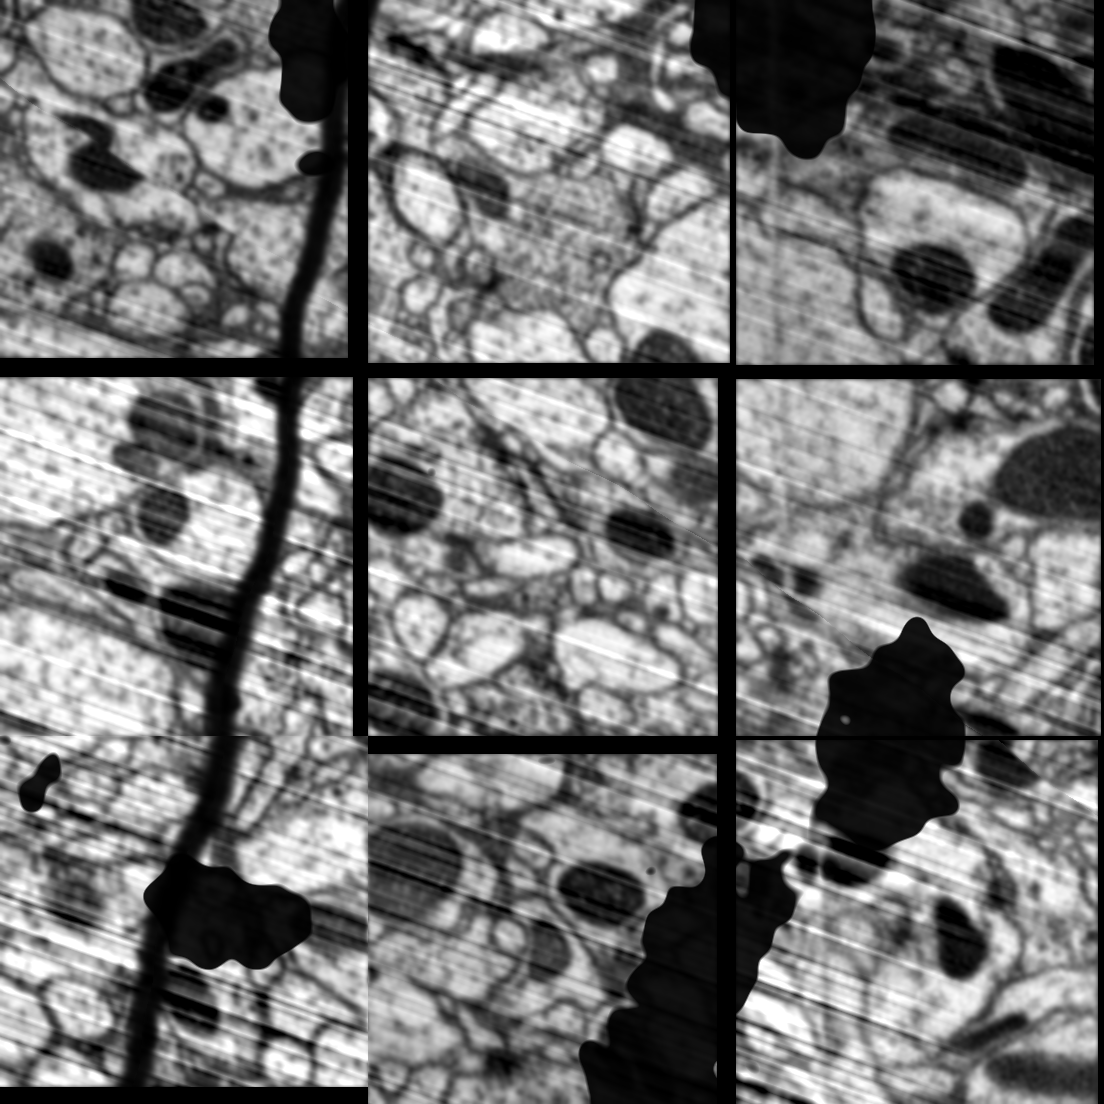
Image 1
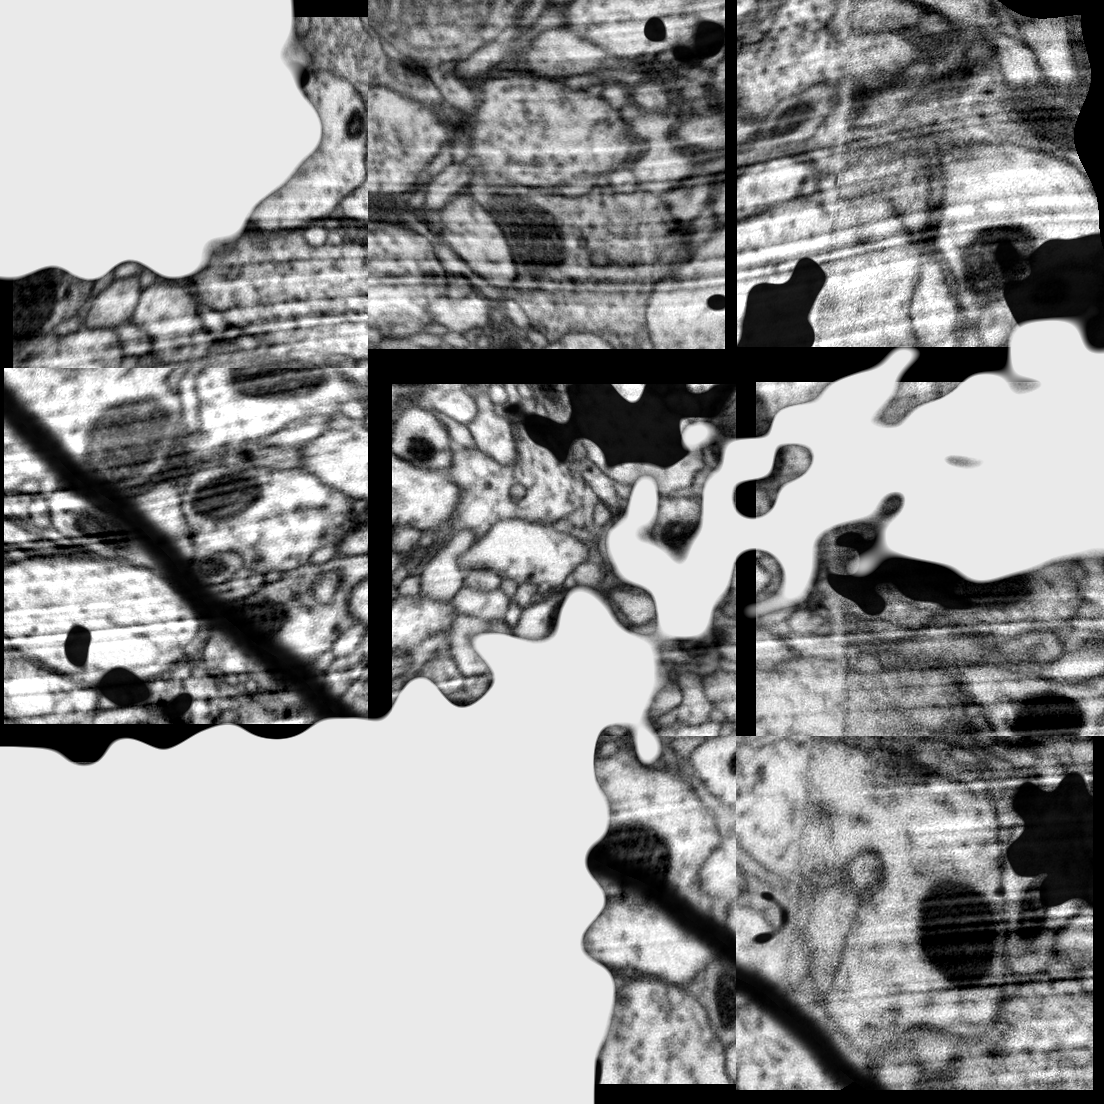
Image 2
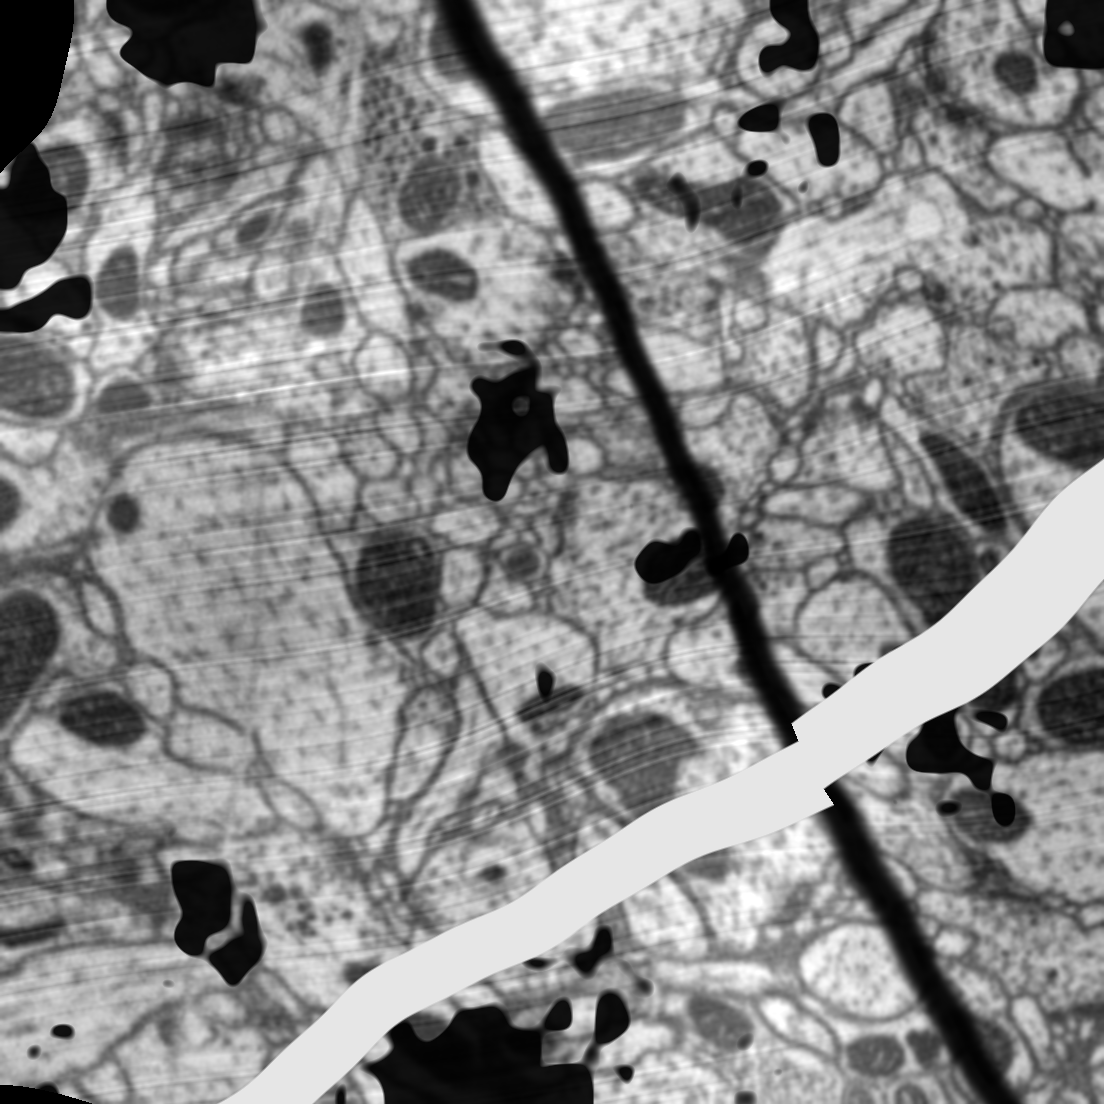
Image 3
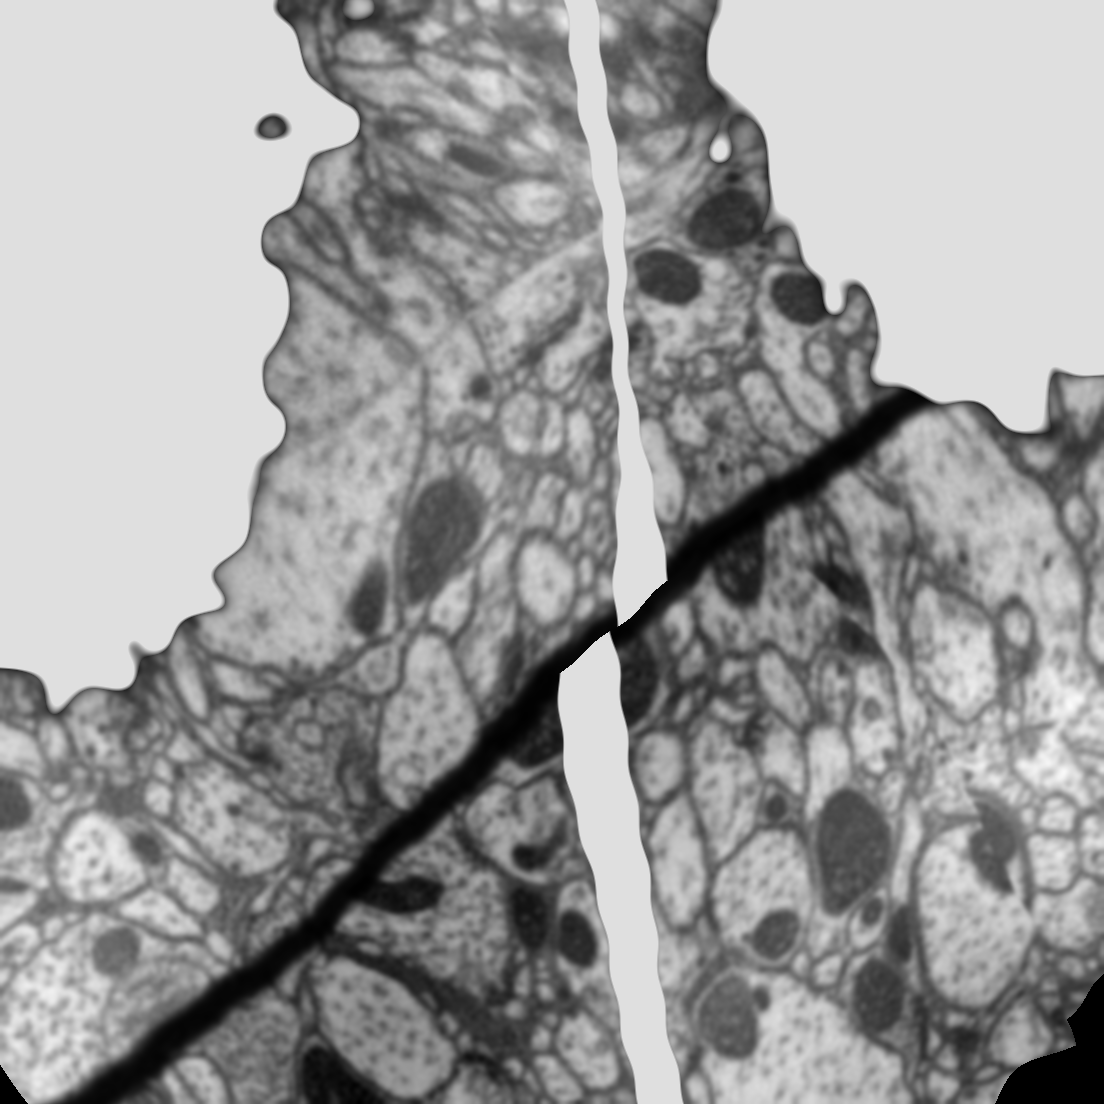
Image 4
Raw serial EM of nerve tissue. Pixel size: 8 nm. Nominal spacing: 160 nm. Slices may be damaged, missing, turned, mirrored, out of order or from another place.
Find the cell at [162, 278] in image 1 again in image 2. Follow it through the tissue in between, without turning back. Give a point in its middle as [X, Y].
[171, 312]

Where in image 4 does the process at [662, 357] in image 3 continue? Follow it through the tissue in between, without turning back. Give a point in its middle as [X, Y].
[794, 306]

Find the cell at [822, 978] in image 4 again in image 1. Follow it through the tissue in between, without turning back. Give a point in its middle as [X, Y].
[88, 542]

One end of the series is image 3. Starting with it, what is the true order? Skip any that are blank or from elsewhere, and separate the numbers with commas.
3, 4, 1, 2

